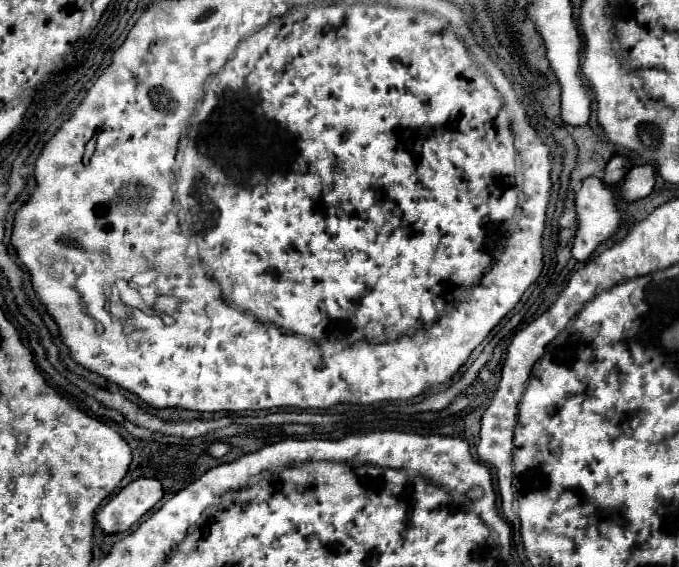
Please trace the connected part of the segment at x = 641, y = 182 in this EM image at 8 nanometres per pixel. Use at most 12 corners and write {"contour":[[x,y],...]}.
{"contour":[[651,164],[633,166],[621,182],[619,196],[635,202],[655,186]]}

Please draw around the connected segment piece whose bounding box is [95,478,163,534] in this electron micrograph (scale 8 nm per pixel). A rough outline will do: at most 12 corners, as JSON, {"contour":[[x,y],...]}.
{"contour":[[155,478],[121,488],[95,516],[105,534],[127,532],[163,498]]}

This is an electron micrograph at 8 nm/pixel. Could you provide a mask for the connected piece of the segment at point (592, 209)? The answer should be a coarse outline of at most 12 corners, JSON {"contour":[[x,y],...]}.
{"contour":[[585,178],[575,194],[571,252],[585,262],[621,224],[611,188]]}

